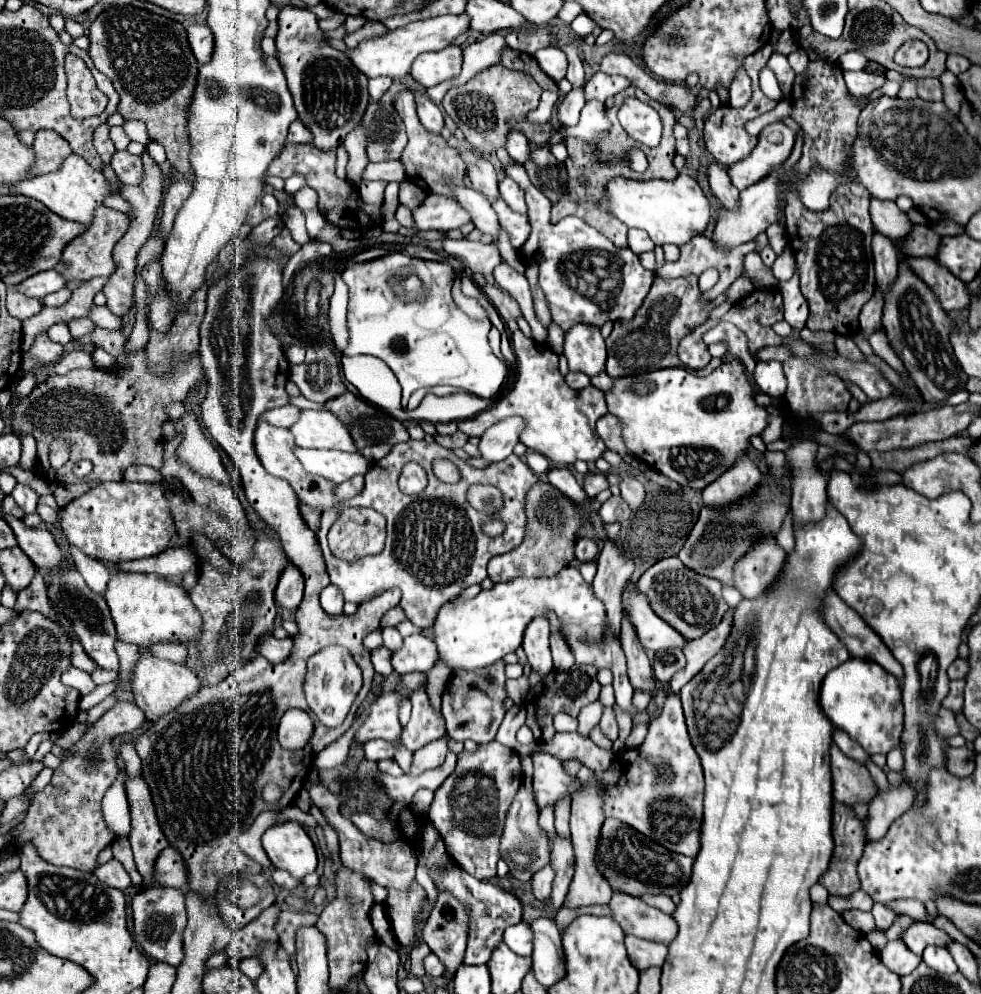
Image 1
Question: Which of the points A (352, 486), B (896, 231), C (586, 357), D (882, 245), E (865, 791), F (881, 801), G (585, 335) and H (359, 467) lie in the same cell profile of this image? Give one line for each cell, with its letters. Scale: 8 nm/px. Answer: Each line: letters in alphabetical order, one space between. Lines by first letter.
A
B
C G
D
E
F
H

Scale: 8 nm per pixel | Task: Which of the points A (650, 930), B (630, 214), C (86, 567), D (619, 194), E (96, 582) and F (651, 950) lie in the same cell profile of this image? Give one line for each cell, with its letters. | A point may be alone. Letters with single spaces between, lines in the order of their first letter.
A
B D
C E
F

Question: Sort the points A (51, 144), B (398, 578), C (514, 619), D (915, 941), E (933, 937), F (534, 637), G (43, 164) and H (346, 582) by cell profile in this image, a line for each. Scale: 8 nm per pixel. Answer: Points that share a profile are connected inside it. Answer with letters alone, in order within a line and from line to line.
A G
B H
C
D E
F

